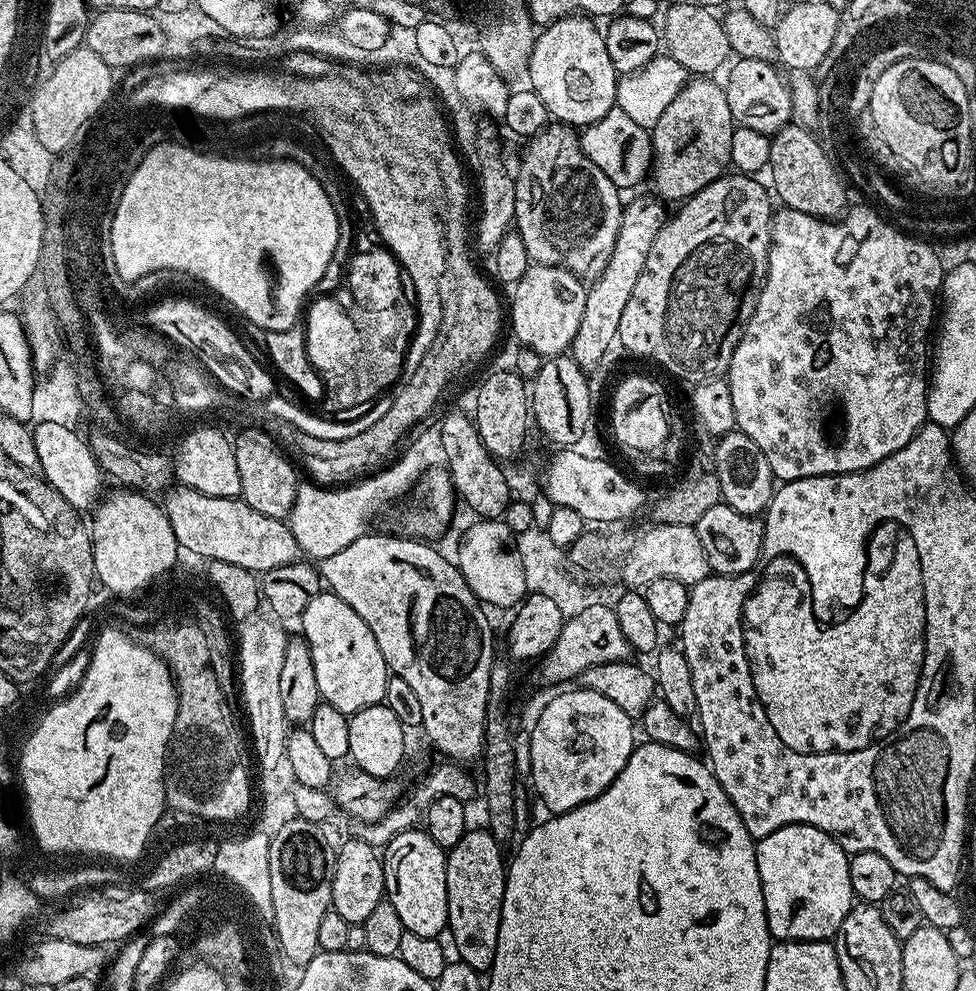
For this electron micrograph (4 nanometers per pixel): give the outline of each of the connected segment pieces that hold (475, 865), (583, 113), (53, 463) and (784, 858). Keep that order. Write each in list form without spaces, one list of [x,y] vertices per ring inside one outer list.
[[[487,827],[464,833],[463,838],[447,853],[446,898],[448,926],[458,960],[484,974],[491,969],[498,946],[498,926],[504,901],[506,856],[500,853],[502,844],[496,841]]]
[[[573,14],[555,20],[537,35],[534,50],[530,54],[526,80],[532,91],[538,94],[538,98],[542,98],[553,121],[569,126],[587,126],[598,122],[598,118],[605,116],[615,105],[618,74],[606,51],[604,33],[599,27],[596,29],[596,24],[595,19],[583,14]]]
[[[40,422],[32,428],[32,433],[34,447],[38,450],[39,471],[43,479],[48,481],[51,488],[58,490],[58,494],[62,494],[62,498],[66,498],[70,506],[85,510],[84,508],[88,507],[91,509],[101,499],[102,473],[94,454],[88,448],[87,439],[83,435],[80,437],[76,430],[75,427],[68,427],[61,423]]]
[[[791,824],[774,830],[774,834],[759,837],[756,846],[756,865],[766,906],[766,922],[773,941],[827,940],[831,941],[853,906],[850,886],[849,853],[833,836],[809,824]]]

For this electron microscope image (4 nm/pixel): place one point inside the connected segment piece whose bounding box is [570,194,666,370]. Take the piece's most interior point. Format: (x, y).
(640, 220)

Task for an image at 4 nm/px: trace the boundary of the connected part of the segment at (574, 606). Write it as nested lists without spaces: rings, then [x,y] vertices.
[[[540,526],[530,527],[517,533],[515,543],[524,568],[527,593],[538,593],[552,598],[557,603],[558,610],[562,610],[565,619],[582,614],[587,607],[595,605],[615,608],[624,591],[623,585],[618,582],[608,584],[609,582],[573,581],[566,572],[568,564],[565,551],[551,541],[547,529]]]

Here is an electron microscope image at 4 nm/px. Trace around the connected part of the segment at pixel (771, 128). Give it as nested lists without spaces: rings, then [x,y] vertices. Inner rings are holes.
[[[740,58],[735,62],[727,69],[728,81],[722,84],[733,121],[741,128],[776,133],[793,119],[792,89],[789,81],[784,81],[785,73],[771,60]]]

